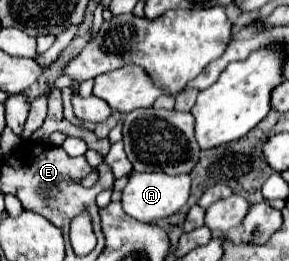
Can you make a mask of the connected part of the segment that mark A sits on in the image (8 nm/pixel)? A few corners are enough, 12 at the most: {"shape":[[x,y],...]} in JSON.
{"shape":[[131,171],[123,209],[139,221],[177,213],[189,175]]}

